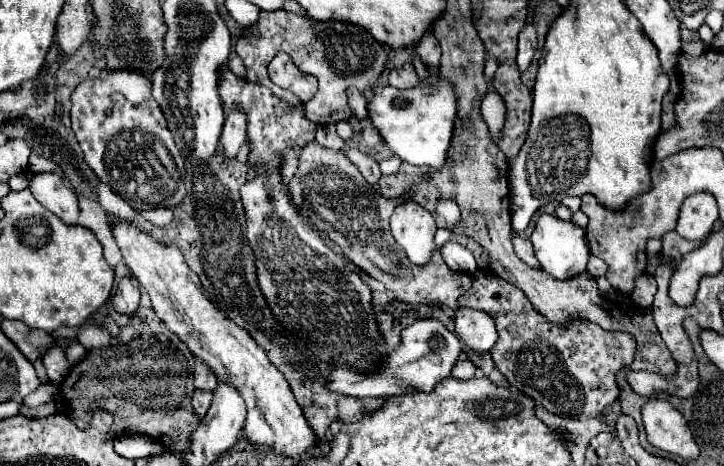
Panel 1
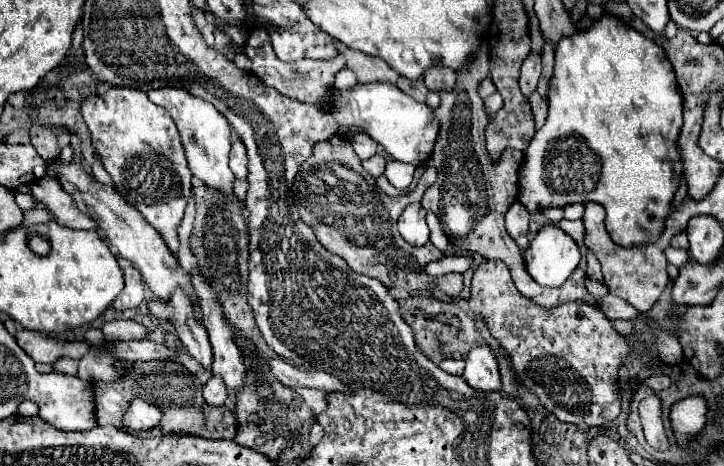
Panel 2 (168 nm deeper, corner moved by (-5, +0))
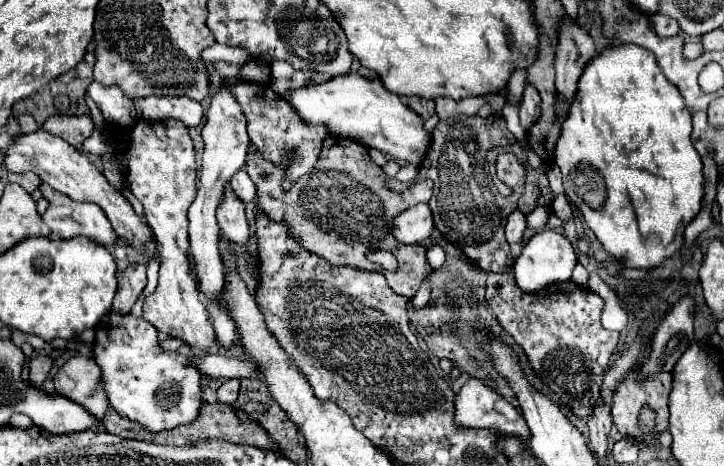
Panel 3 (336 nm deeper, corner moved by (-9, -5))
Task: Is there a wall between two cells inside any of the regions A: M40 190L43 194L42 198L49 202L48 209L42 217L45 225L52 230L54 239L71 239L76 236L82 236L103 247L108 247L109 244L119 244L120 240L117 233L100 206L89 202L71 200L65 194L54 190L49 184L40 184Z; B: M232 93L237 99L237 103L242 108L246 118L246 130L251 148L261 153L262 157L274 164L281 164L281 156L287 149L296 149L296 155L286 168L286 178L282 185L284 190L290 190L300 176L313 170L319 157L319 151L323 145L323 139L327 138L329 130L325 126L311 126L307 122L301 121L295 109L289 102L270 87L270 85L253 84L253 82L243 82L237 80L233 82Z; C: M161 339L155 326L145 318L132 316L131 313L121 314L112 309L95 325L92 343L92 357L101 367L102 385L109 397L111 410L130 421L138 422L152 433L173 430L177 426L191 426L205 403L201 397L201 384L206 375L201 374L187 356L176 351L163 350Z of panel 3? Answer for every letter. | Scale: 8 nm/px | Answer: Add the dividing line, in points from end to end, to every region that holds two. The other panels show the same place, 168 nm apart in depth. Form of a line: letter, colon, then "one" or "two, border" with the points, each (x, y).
A: one
B: one
C: one

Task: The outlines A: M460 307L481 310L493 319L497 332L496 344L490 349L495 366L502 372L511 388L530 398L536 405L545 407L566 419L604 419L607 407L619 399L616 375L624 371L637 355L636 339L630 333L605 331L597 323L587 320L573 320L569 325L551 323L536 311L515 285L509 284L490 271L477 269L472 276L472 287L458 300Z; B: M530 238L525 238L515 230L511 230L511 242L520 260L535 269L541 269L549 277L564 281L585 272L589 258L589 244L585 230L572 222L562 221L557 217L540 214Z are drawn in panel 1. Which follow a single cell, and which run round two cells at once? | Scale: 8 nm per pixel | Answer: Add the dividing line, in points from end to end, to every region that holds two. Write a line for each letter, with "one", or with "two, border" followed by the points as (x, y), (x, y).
A: one
B: two, border (530, 238), (533, 255), (541, 268)

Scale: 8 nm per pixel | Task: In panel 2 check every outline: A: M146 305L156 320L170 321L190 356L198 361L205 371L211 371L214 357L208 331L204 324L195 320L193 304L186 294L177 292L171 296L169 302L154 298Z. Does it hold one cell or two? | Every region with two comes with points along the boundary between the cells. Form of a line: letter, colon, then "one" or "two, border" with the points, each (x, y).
A: one

